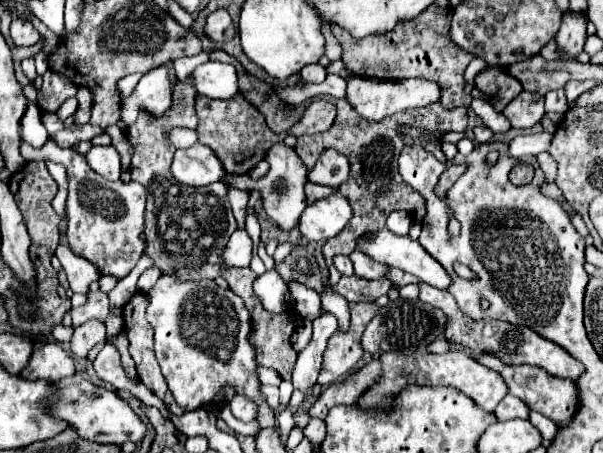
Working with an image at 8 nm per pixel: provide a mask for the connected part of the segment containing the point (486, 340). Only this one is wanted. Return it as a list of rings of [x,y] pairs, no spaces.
[[[390,268],[388,278],[392,282],[418,282],[420,284],[420,300],[432,304],[434,308],[438,308],[438,310],[442,310],[446,314],[448,324],[446,324],[444,336],[450,342],[466,346],[466,348],[470,348],[474,352],[490,352],[490,354],[498,356],[504,364],[528,364],[528,366],[544,368],[550,376],[556,376],[556,378],[576,380],[584,372],[582,364],[578,360],[570,358],[570,354],[566,354],[564,348],[558,348],[558,344],[550,344],[548,340],[542,340],[534,330],[526,328],[526,326],[514,326],[514,324],[498,322],[498,320],[480,320],[480,322],[468,320],[468,316],[464,316],[460,312],[460,308],[456,306],[456,300],[446,290],[438,290],[434,286],[422,284],[420,280],[416,280],[416,276],[406,274],[402,270],[396,270],[396,268]]]

